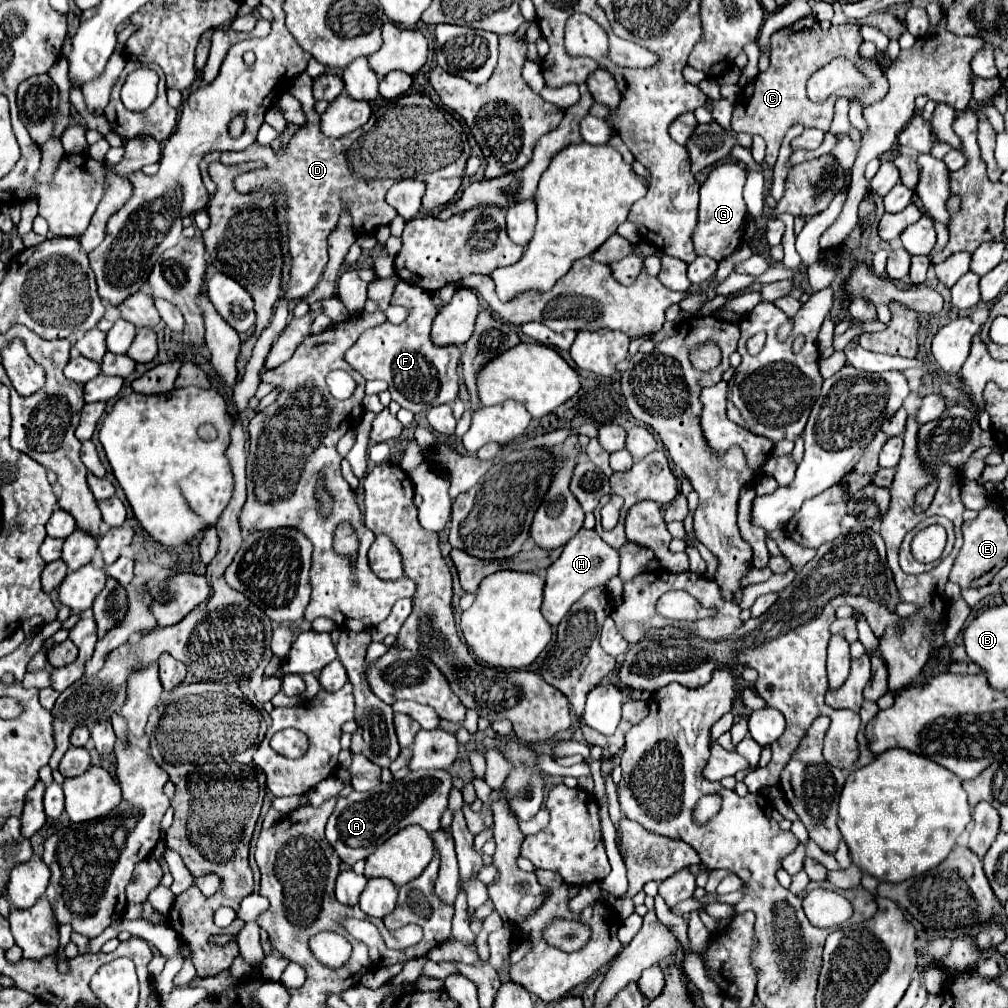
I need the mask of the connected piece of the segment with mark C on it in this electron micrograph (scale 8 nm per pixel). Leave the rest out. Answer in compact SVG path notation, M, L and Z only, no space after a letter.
M813 15L803 17L803 19L795 21L793 25L787 25L783 29L775 31L773 33L773 49L771 49L771 65L767 71L763 71L751 83L747 83L743 87L743 91L739 93L735 111L733 111L733 119L731 119L731 129L735 133L761 135L767 143L765 163L769 167L775 165L779 147L781 147L781 139L793 125L799 123L803 127L815 127L815 129L829 131L835 105L811 103L811 99L805 93L805 83L815 71L819 71L821 67L825 67L829 61L833 61L837 57L849 59L857 69L861 69L873 81L871 89L865 91L863 107L883 99L887 93L887 79L885 79L883 69L877 59L863 59L859 55L861 43L863 43L863 37L859 33L857 23L845 23L845 25L831 27L829 31L823 31L819 21Z

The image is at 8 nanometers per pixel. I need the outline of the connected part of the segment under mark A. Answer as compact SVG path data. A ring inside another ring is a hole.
M443 769L435 771L411 771L405 779L387 783L367 793L349 793L347 797L337 797L337 805L327 823L327 841L339 855L339 859L353 867L355 861L367 859L381 843L407 825L421 825L427 833L441 827L441 815L449 805L449 793L453 789L451 775Z

